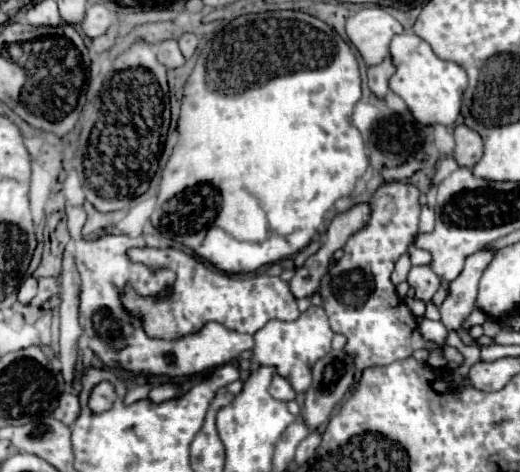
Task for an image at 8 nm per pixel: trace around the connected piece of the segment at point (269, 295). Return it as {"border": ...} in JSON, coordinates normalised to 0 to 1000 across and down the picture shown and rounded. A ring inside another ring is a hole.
{"border":[[[254,523],[246,532],[246,549],[254,557],[277,557],[288,570],[331,570],[338,578],[331,621],[312,617],[292,629],[273,629],[254,608],[235,608],[231,617],[231,638],[238,659],[269,676],[281,710],[288,710],[292,718],[335,722],[335,718],[381,706],[404,680],[415,680],[435,697],[446,697],[458,706],[488,710],[519,676],[565,680],[577,667],[569,629],[562,625],[558,604],[538,587],[519,587],[519,583],[442,587],[392,561],[377,544],[338,523],[323,523],[323,528]]]}

